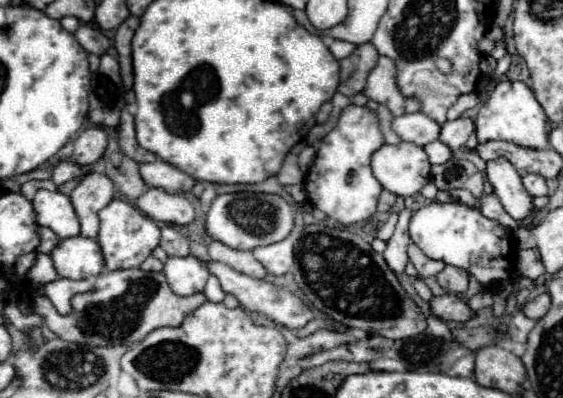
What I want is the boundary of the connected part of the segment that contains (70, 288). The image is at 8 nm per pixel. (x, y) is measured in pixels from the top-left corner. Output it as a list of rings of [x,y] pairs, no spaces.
[[[59,277],[59,279],[55,279],[55,281],[45,285],[45,295],[51,299],[51,303],[55,305],[55,309],[61,315],[69,315],[73,311],[73,307],[71,307],[73,295],[85,293],[85,291],[91,291],[91,289],[93,289],[93,285],[87,279],[73,281],[73,279]]]

